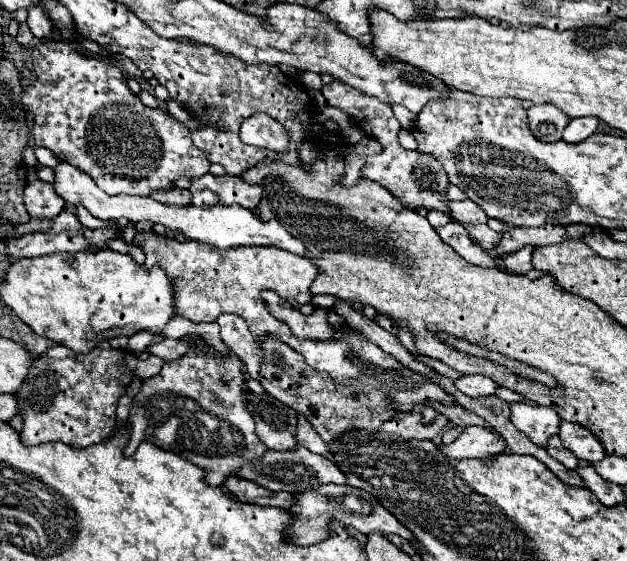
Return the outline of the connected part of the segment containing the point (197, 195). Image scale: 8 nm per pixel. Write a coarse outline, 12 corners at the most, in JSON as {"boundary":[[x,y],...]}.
{"boundary":[[240,176],[190,180],[192,204],[256,210],[264,186]]}

